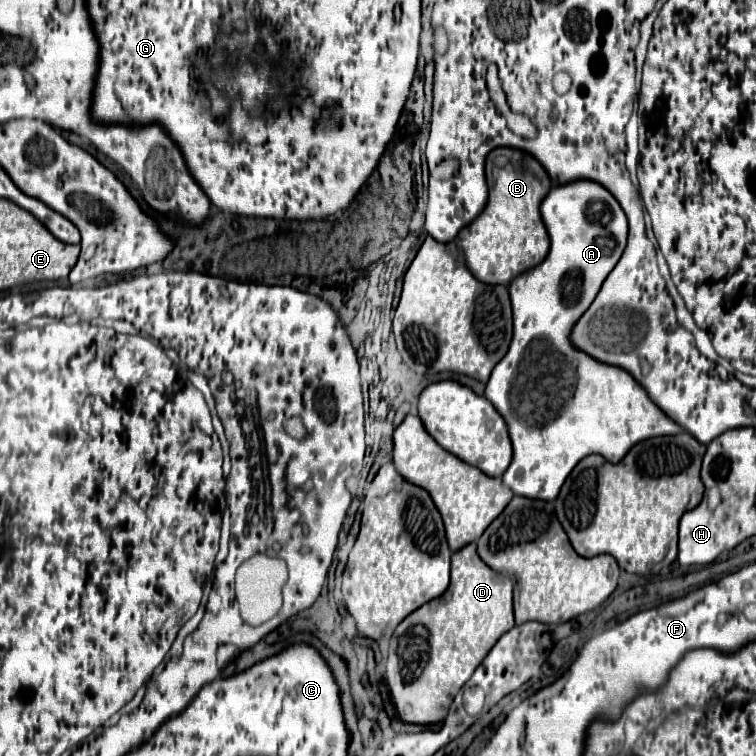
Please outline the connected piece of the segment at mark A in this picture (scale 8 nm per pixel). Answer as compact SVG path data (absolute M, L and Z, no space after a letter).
M580 179L552 187L540 205L540 215L550 235L550 253L538 267L520 273L508 283L514 311L514 337L506 357L494 367L484 397L504 417L514 449L512 463L502 475L504 485L520 497L554 501L580 459L598 453L606 457L606 461L618 463L638 441L678 433L682 429L650 401L630 373L592 361L586 353L574 349L568 339L574 323L590 307L626 247L628 221L620 203L602 185Z

